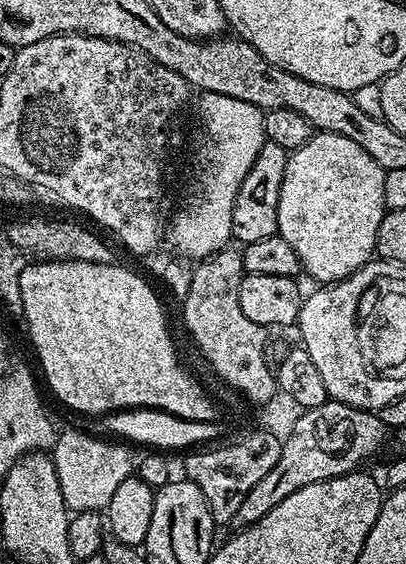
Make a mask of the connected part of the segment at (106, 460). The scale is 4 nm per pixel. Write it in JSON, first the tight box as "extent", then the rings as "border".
{"extent":[51,428,135,514],"border":[[[80,428],[68,429],[56,435],[51,447],[55,476],[59,476],[59,488],[63,492],[65,506],[73,514],[81,514],[84,510],[104,511],[111,496],[115,496],[119,489],[119,484],[134,477],[135,457],[124,441],[97,437]]]}

